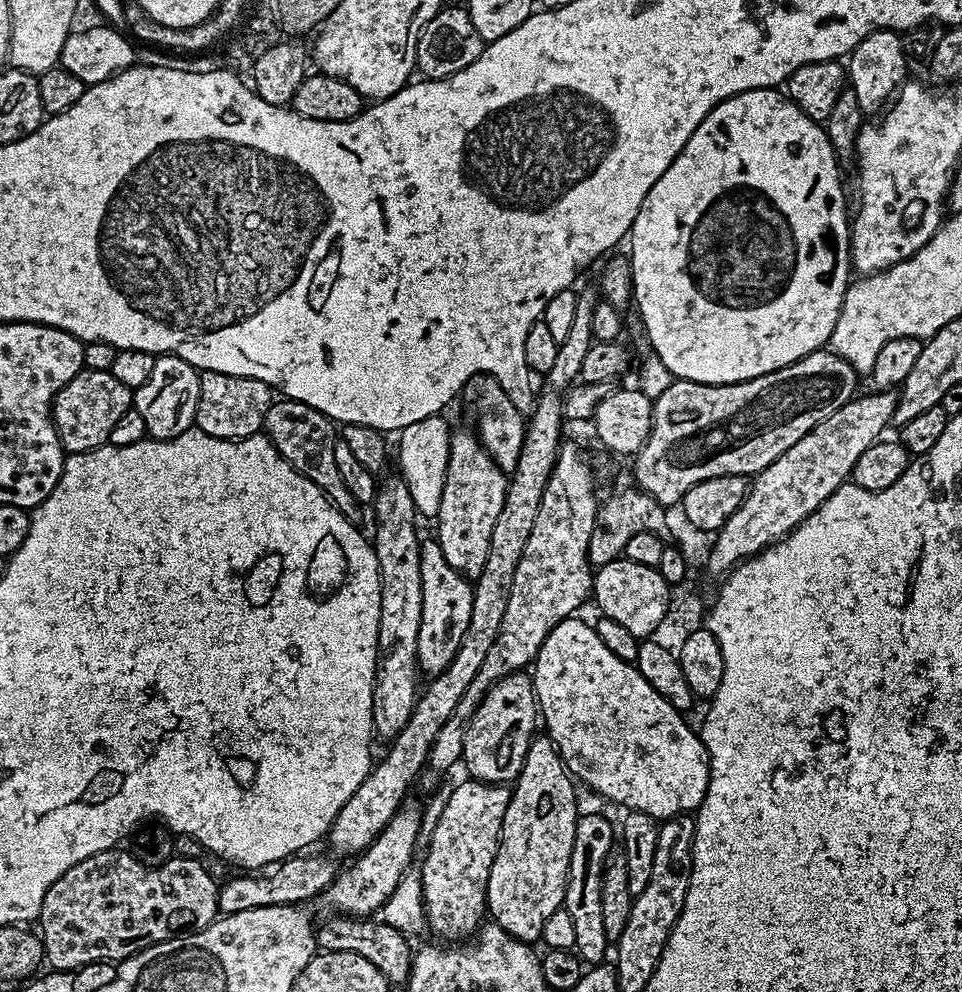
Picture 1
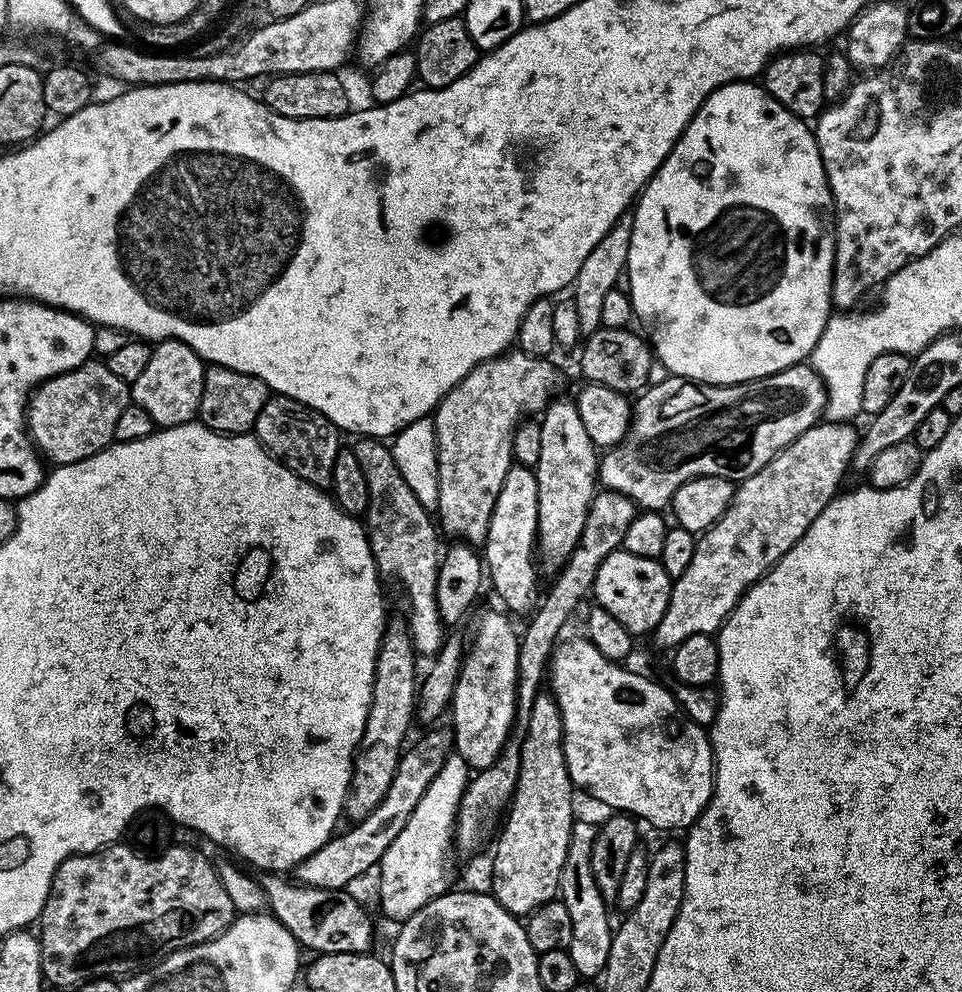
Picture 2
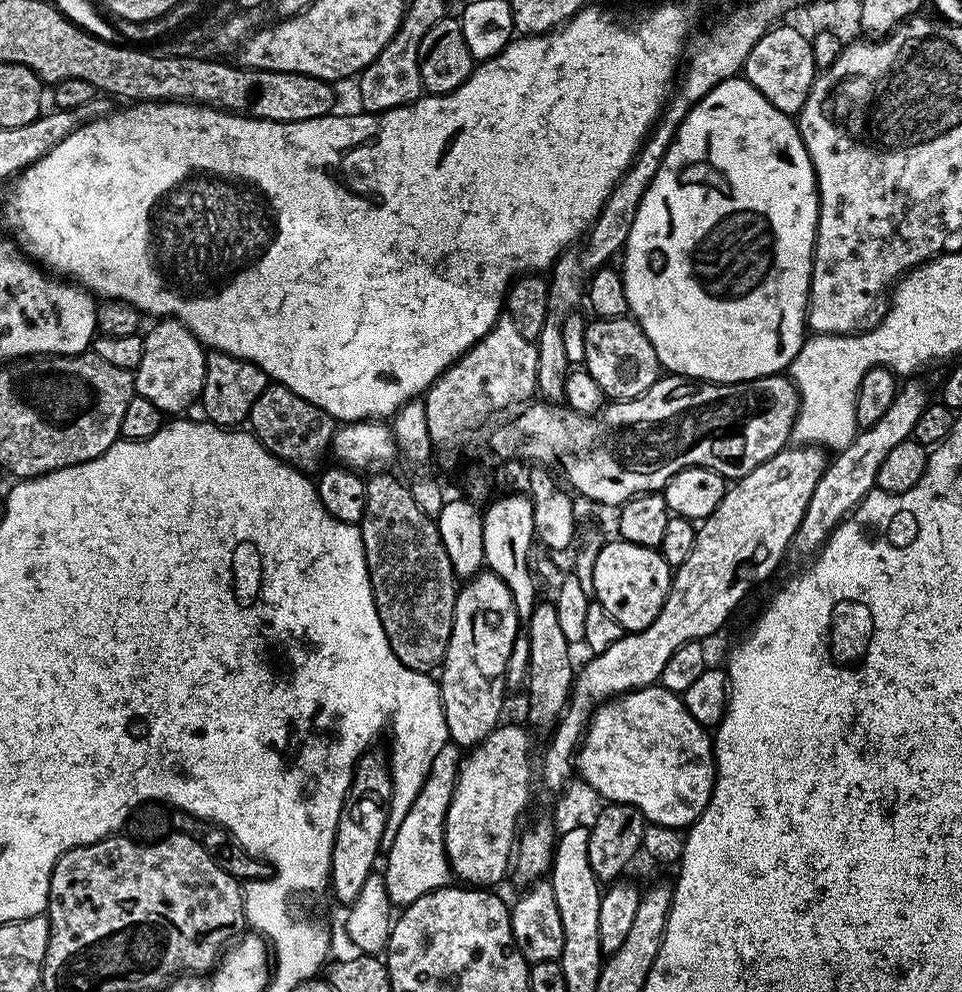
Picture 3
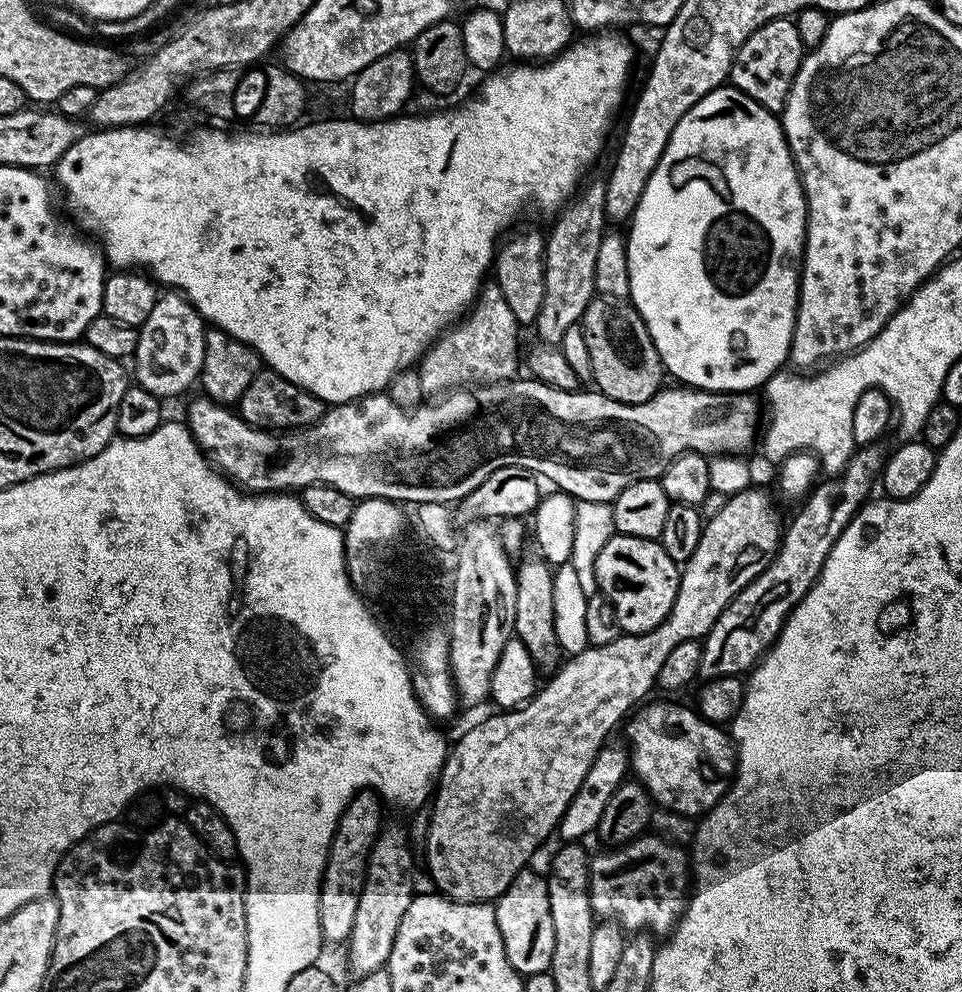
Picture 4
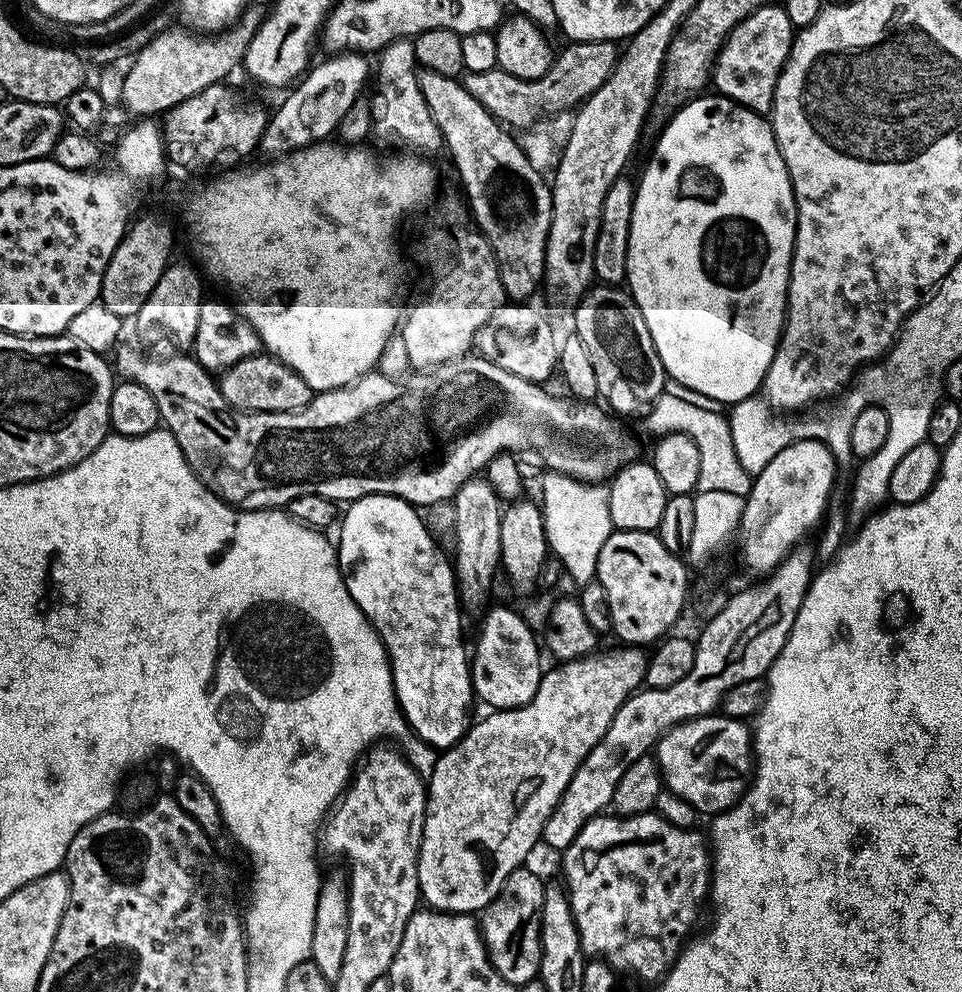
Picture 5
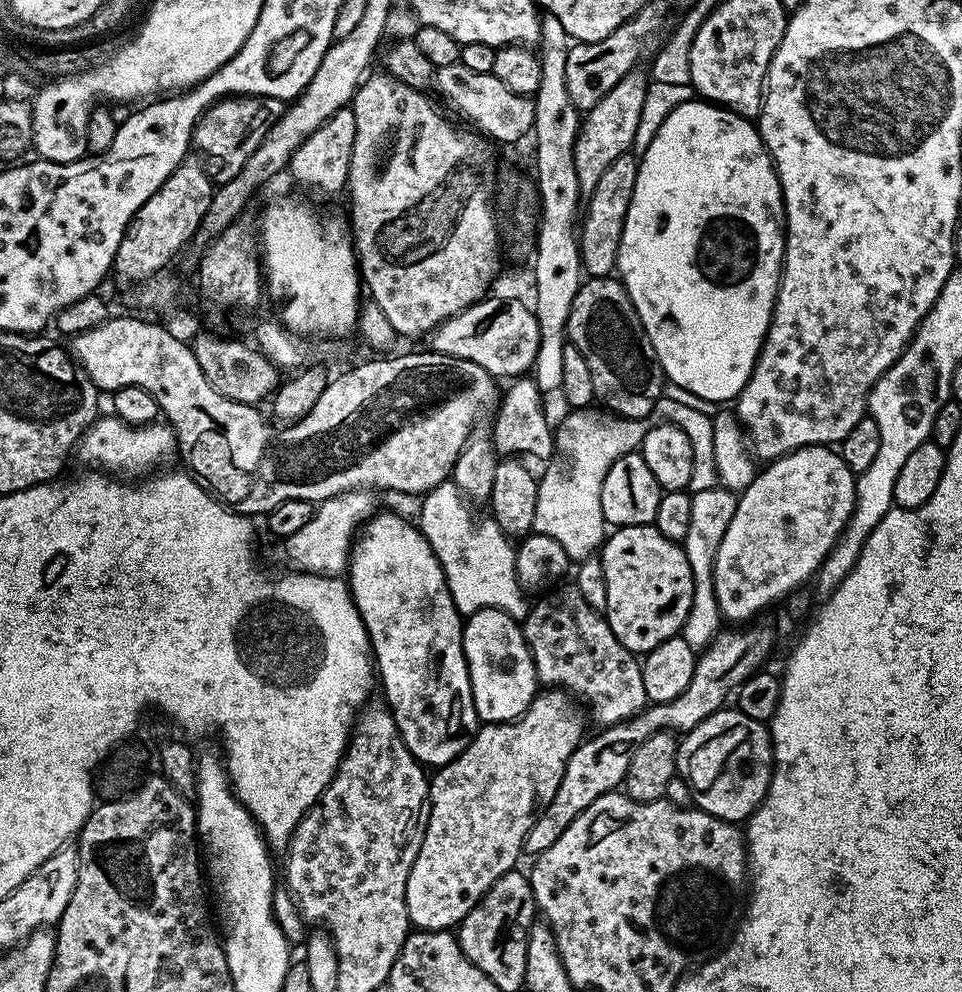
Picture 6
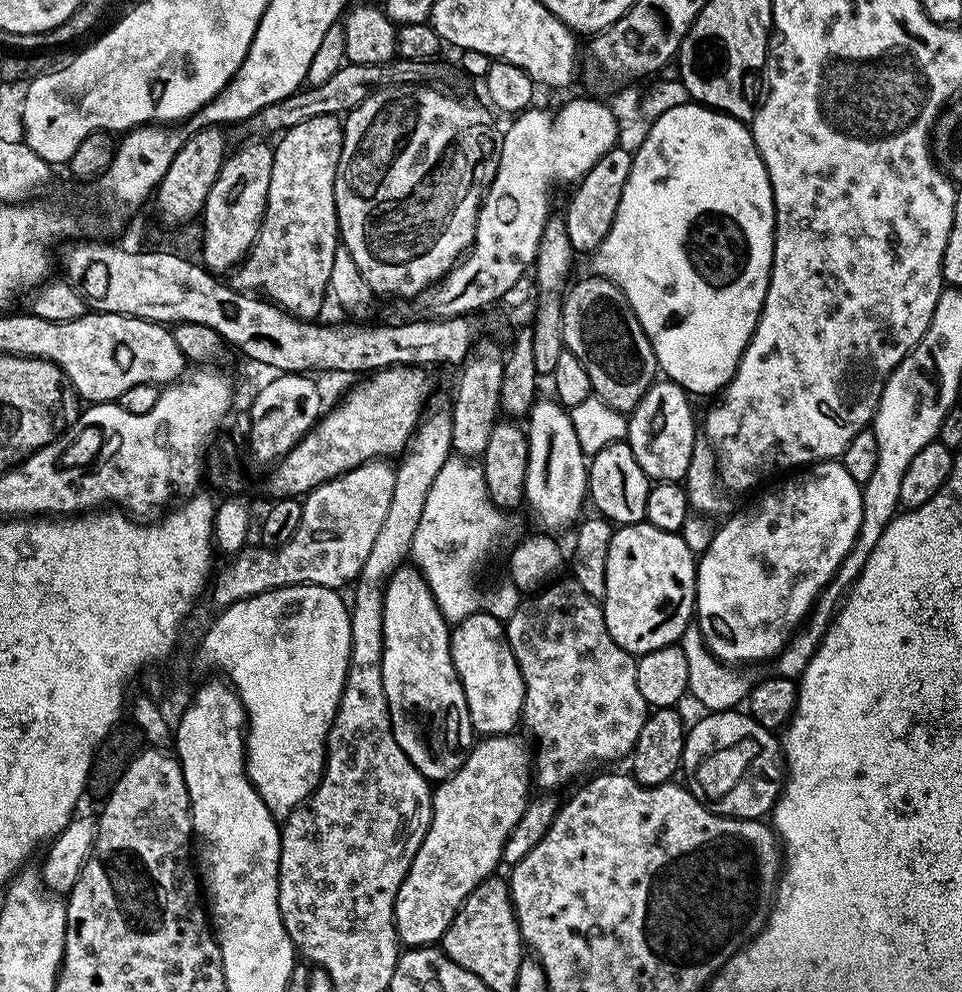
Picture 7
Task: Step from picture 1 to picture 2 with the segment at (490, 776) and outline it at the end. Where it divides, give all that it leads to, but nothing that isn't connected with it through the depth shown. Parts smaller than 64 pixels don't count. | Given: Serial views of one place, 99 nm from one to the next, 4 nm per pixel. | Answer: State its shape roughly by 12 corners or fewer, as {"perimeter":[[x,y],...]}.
{"perimeter":[[485,614],[450,705],[454,752],[489,768],[518,720],[520,636]]}

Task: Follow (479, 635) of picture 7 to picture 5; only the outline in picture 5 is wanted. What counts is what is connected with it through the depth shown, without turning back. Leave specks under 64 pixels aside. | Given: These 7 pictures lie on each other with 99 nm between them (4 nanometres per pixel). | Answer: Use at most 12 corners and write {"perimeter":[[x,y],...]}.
{"perimeter":[[492,608],[470,656],[492,710],[529,704],[541,645],[512,608]]}

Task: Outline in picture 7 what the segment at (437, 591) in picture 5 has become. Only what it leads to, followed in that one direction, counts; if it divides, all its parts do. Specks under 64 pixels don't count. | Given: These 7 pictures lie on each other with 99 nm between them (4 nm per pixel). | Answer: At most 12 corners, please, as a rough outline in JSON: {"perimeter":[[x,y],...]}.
{"perimeter":[[415,566],[384,587],[398,746],[446,780],[474,733],[450,623]]}

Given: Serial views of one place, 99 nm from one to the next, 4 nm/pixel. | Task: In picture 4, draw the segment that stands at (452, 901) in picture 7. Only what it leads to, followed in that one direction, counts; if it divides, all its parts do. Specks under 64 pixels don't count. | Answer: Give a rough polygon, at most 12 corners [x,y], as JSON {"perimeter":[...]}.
{"perimeter":[[751,486],[655,630],[569,655],[451,745],[428,872],[494,902],[586,770],[780,547]]}

